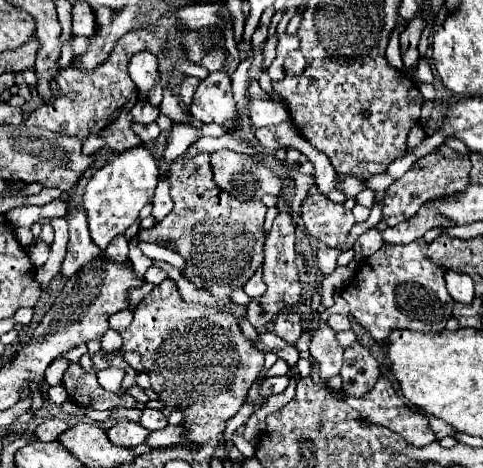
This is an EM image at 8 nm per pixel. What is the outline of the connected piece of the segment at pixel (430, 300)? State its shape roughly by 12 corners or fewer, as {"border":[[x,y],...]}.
{"border":[[383,244],[341,296],[375,338],[443,332],[445,268]]}

